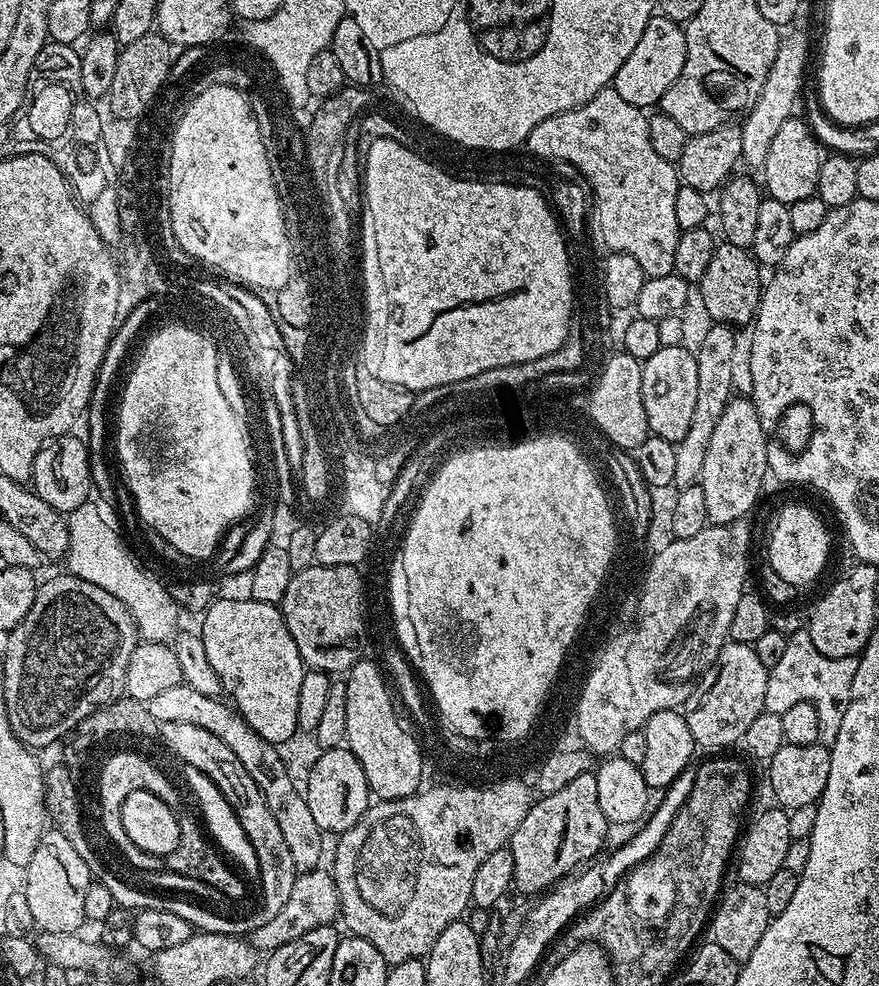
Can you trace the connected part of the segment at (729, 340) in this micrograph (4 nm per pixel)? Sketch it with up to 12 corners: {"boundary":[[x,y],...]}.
{"boundary":[[713,323],[698,350],[697,403],[676,445],[673,487],[697,483],[732,398],[735,331]]}

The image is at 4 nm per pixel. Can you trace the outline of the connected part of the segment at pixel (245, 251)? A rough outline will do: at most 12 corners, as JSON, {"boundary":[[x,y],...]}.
{"boundary":[[249,97],[189,103],[171,140],[178,245],[287,289],[288,244]]}

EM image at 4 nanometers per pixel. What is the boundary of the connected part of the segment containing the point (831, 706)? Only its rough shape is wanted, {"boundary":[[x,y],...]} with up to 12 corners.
{"boundary":[[791,633],[768,670],[764,711],[818,710],[818,741],[838,738],[857,657],[826,658]]}

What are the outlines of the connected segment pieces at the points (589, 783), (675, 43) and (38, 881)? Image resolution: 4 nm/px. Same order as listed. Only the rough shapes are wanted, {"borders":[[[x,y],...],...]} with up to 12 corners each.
{"borders":[[[595,771],[514,830],[515,891],[535,897],[604,844]],[[654,14],[612,79],[651,109],[682,74],[683,27]],[[46,830],[22,891],[35,927],[73,934],[92,871]]]}

